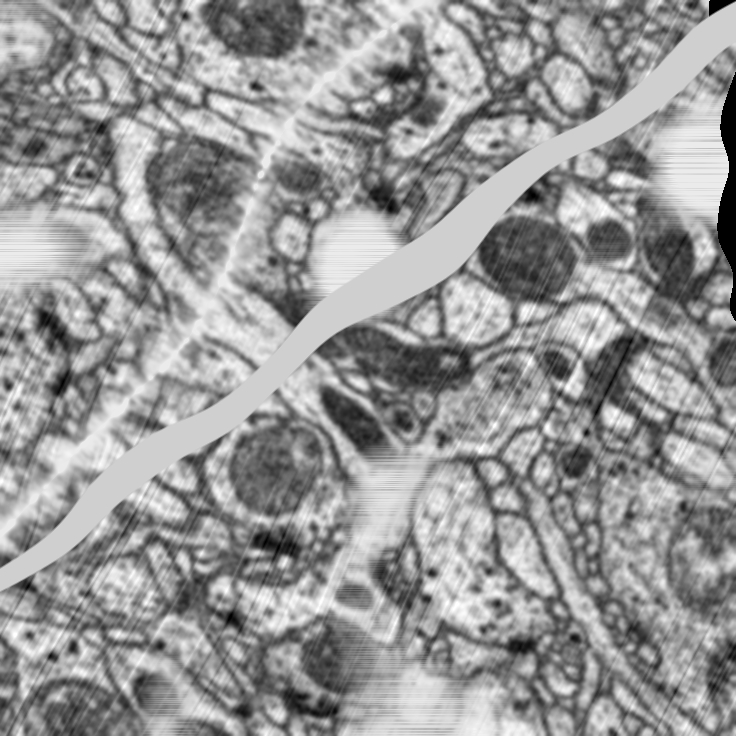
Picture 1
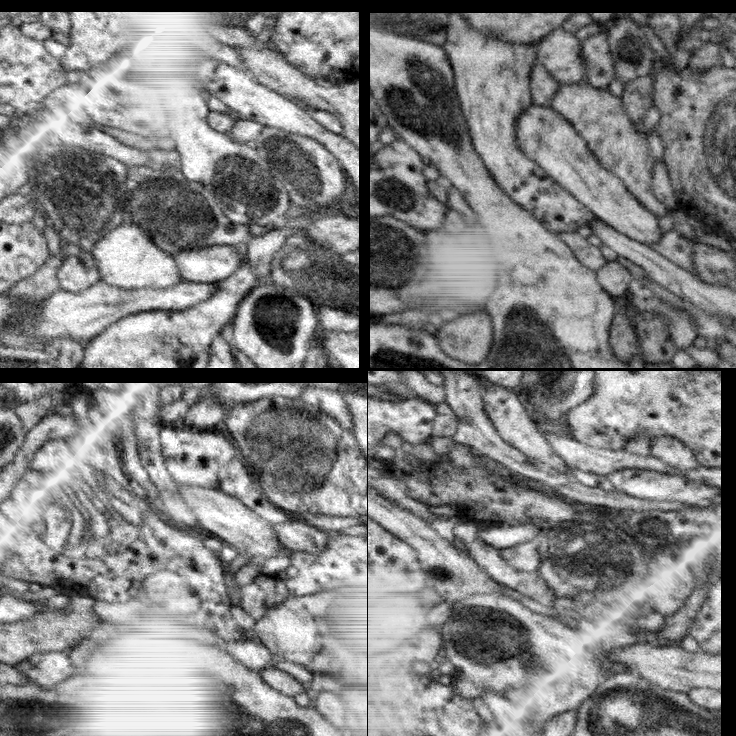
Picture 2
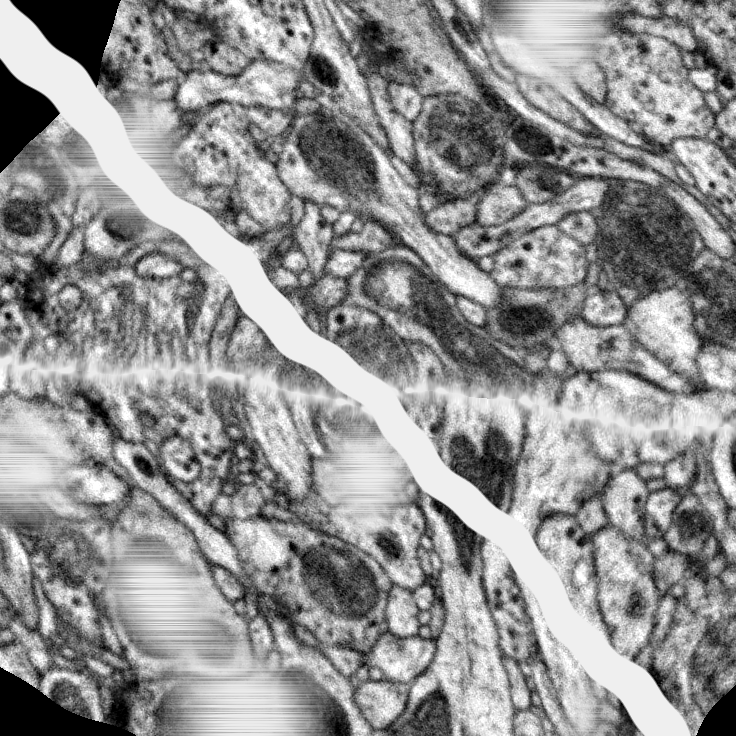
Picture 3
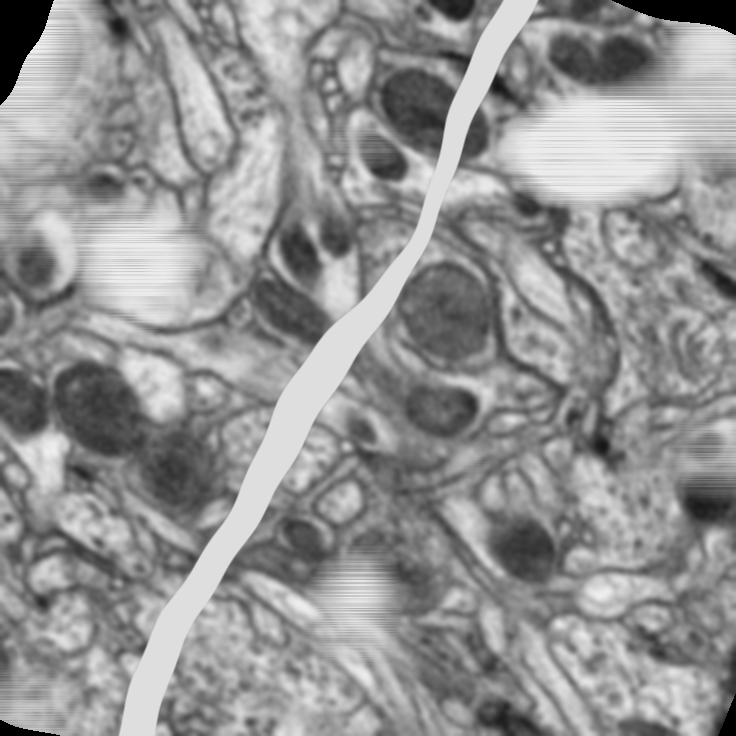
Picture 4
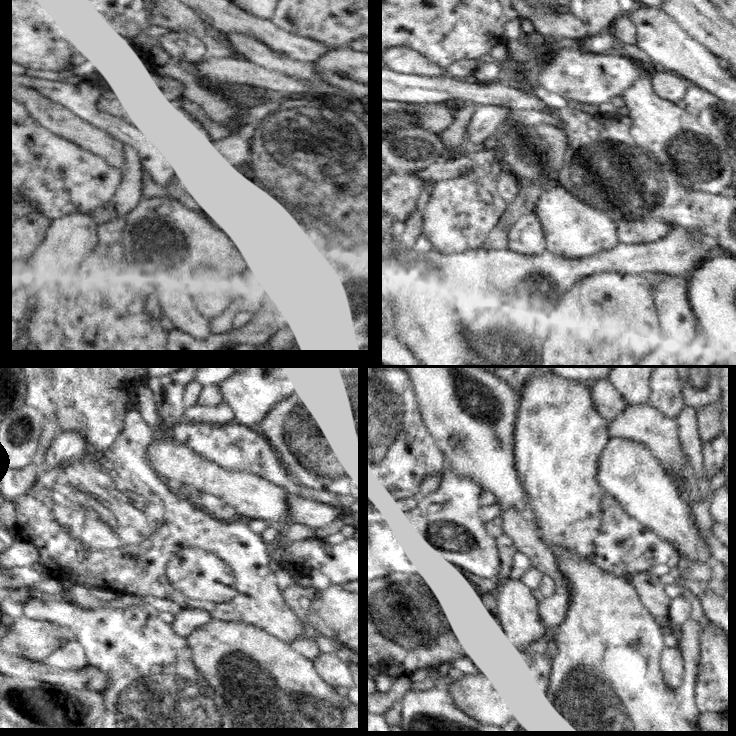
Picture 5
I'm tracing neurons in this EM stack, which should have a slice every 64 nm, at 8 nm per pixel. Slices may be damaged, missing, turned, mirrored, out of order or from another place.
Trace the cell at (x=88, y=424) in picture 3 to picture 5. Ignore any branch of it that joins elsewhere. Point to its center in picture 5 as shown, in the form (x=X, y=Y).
(x=28, y=638)

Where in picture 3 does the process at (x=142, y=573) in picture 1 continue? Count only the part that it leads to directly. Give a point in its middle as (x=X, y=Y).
(x=177, y=457)

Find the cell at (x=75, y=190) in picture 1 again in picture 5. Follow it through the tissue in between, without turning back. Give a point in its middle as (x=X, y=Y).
(x=231, y=152)

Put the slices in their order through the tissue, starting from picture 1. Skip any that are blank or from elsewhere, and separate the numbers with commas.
1, 5, 4, 2, 3

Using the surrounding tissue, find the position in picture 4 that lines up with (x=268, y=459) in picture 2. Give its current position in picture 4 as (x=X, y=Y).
(x=470, y=313)

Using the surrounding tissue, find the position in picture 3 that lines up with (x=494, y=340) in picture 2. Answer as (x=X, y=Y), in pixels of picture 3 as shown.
(x=398, y=716)

